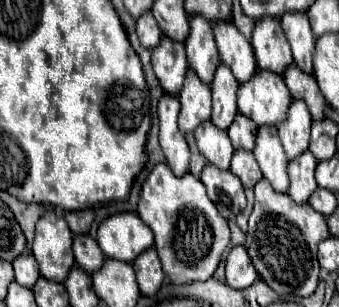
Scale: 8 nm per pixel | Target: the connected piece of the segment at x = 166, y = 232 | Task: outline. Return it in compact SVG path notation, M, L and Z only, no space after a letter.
M157 164L141 188L137 214L153 230L157 254L173 284L189 284L213 276L229 244L231 232L227 220L213 208L205 184L201 184L199 178L191 172L177 178L167 164Z

